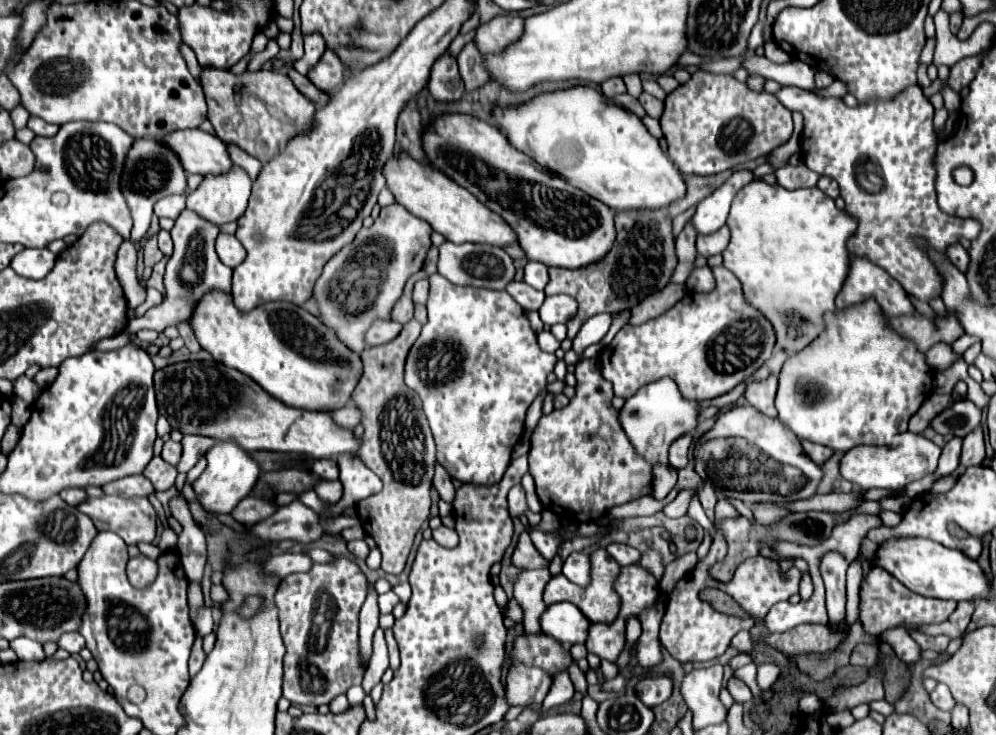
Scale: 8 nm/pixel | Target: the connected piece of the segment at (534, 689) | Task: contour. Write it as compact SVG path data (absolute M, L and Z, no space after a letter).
M516 662L506 678L506 698L512 706L526 706L532 702L542 702L552 686L552 676L542 668L532 668L530 664Z

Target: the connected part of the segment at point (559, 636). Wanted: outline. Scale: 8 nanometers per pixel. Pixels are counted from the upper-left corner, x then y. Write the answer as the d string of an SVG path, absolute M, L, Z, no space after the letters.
M556 602L544 610L544 614L540 616L540 626L548 636L566 646L572 646L586 640L590 620L574 604Z

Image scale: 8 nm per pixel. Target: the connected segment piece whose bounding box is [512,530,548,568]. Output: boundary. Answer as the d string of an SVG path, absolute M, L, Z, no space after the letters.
M526 530L518 538L516 550L512 554L512 564L518 566L518 568L544 568L544 566L548 566L548 562L534 548L534 544L532 544Z

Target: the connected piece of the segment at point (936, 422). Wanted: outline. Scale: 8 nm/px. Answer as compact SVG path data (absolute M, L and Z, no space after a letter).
M958 400L950 408L942 410L932 418L930 428L942 436L960 436L964 438L980 424L980 408L970 400Z

